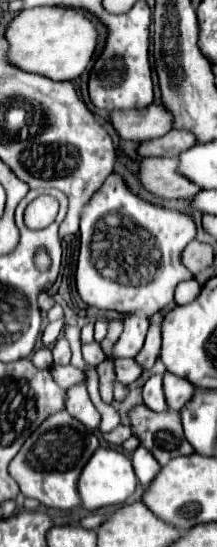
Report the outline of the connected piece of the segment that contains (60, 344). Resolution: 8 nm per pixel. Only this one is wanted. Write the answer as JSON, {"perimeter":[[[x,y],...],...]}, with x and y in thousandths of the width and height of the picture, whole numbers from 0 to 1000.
{"perimeter":[[[272,614],[272,622],[244,633],[244,662],[253,665],[318,665],[327,658],[327,636],[300,614]]]}

